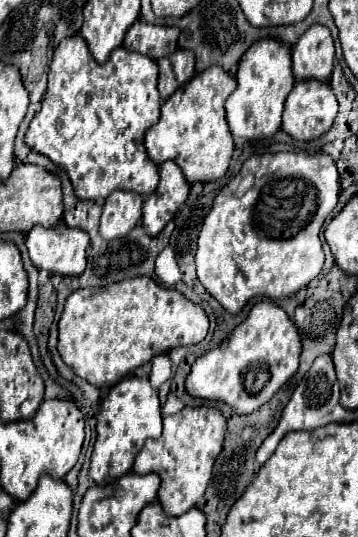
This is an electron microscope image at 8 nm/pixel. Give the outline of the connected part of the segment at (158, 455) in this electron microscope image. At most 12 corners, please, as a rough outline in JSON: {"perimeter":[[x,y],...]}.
{"perimeter":[[214,407],[164,417],[132,471],[158,473],[158,501],[180,515],[200,501],[222,451]]}

